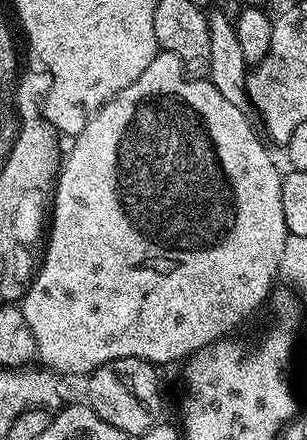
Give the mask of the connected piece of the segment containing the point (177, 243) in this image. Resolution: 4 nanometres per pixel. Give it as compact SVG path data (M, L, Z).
M161 50L143 68L143 76L135 84L127 84L98 114L93 115L82 130L72 139L73 147L60 163L55 189L51 194L51 221L47 226L47 241L39 269L32 275L30 288L19 302L23 316L35 335L37 358L58 375L82 374L88 376L103 364L120 358L142 358L154 364L180 363L196 350L223 337L232 335L233 329L244 318L249 318L261 305L266 305L273 281L278 281L281 257L290 232L283 220L281 195L282 171L277 171L271 155L265 151L259 135L253 131L246 111L230 104L208 80L188 82L181 78L183 59L170 50Z

